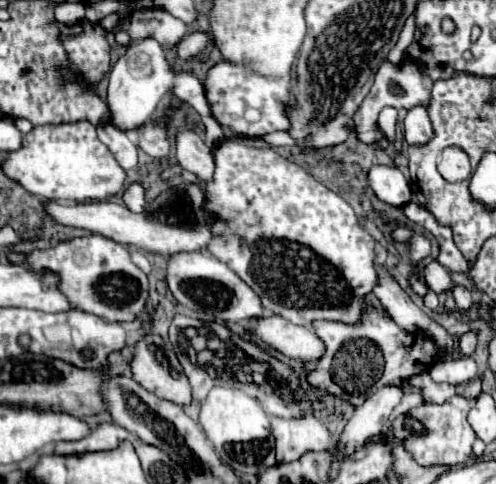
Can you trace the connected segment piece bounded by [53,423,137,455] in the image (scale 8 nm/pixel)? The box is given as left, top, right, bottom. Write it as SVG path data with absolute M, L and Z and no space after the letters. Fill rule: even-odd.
M103 423L95 427L91 435L87 435L81 441L57 443L53 453L55 455L81 455L89 451L109 451L109 449L115 449L121 443L121 439L137 439L137 437L115 423Z

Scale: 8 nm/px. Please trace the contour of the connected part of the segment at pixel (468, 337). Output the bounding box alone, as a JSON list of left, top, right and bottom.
[459,331,477,355]

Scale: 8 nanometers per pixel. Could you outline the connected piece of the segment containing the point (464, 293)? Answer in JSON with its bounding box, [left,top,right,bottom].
[453,285,473,311]

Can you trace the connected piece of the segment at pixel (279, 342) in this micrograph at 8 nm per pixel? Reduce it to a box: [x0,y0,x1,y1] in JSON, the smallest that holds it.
[247,315,323,361]

